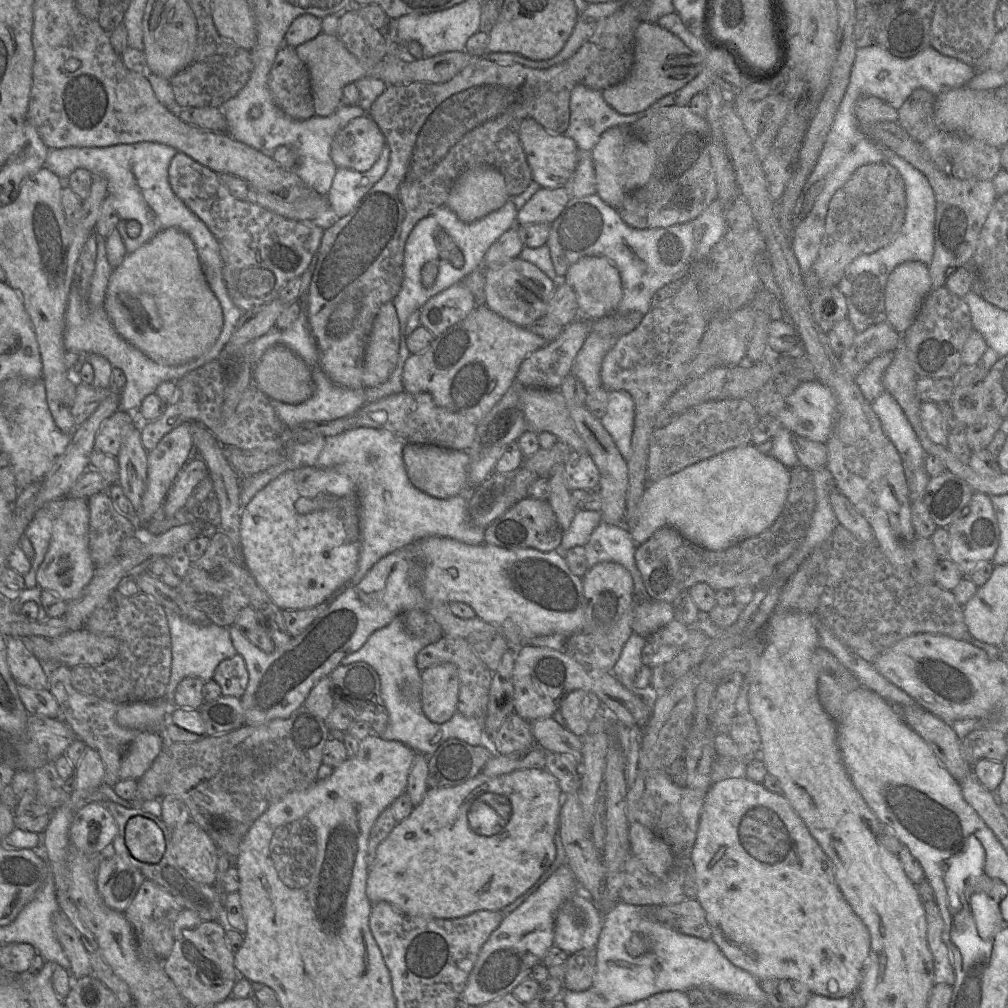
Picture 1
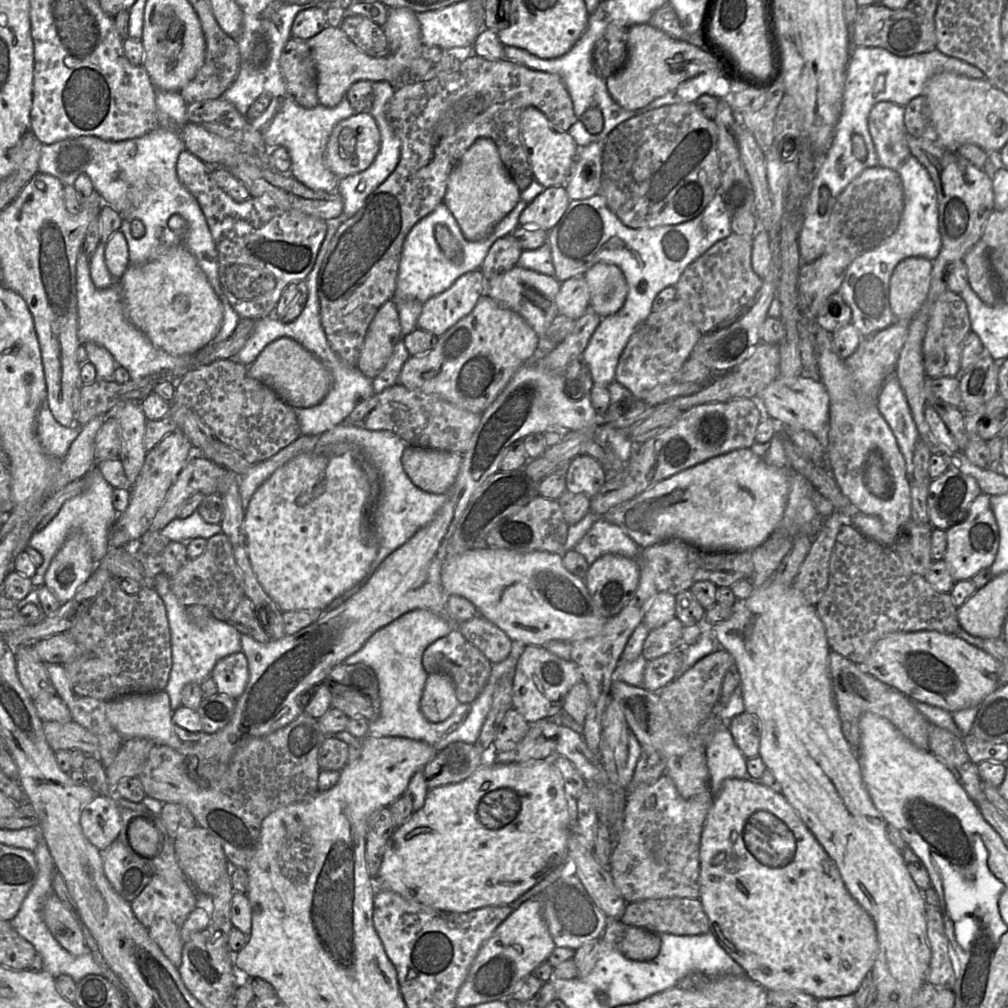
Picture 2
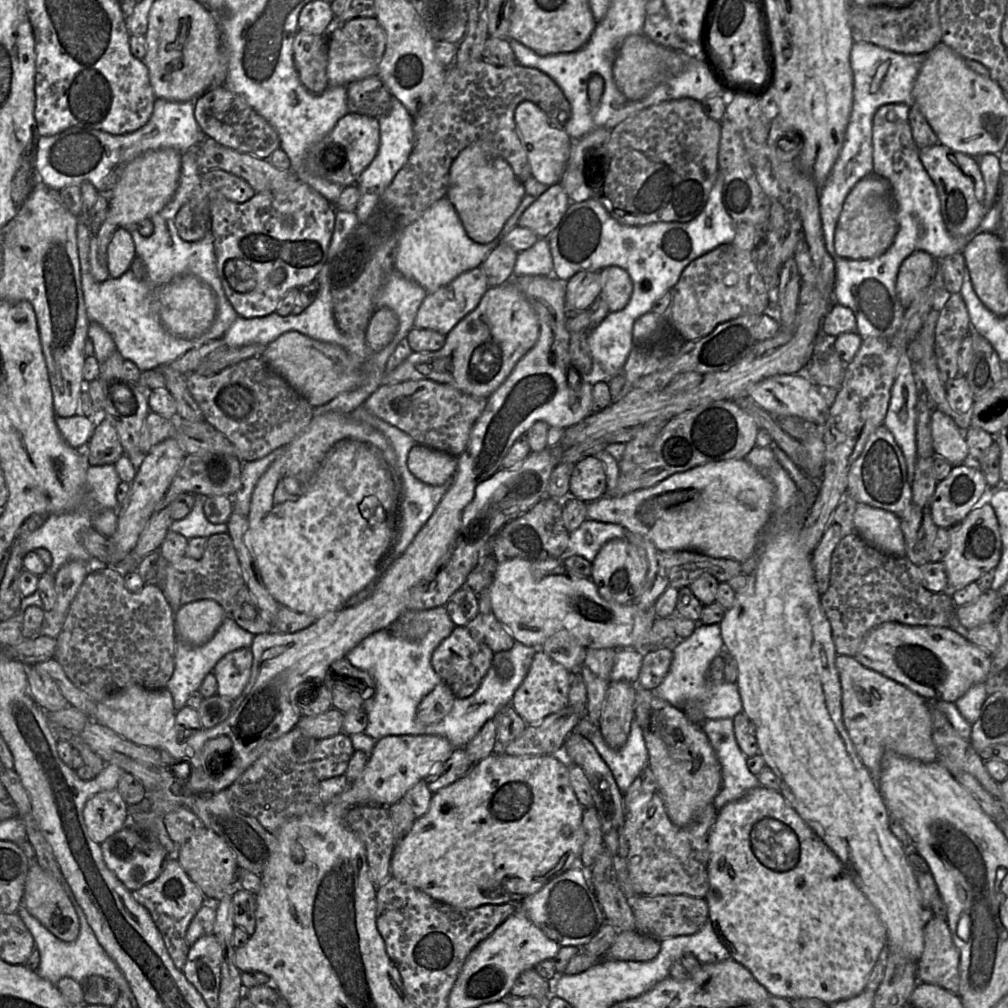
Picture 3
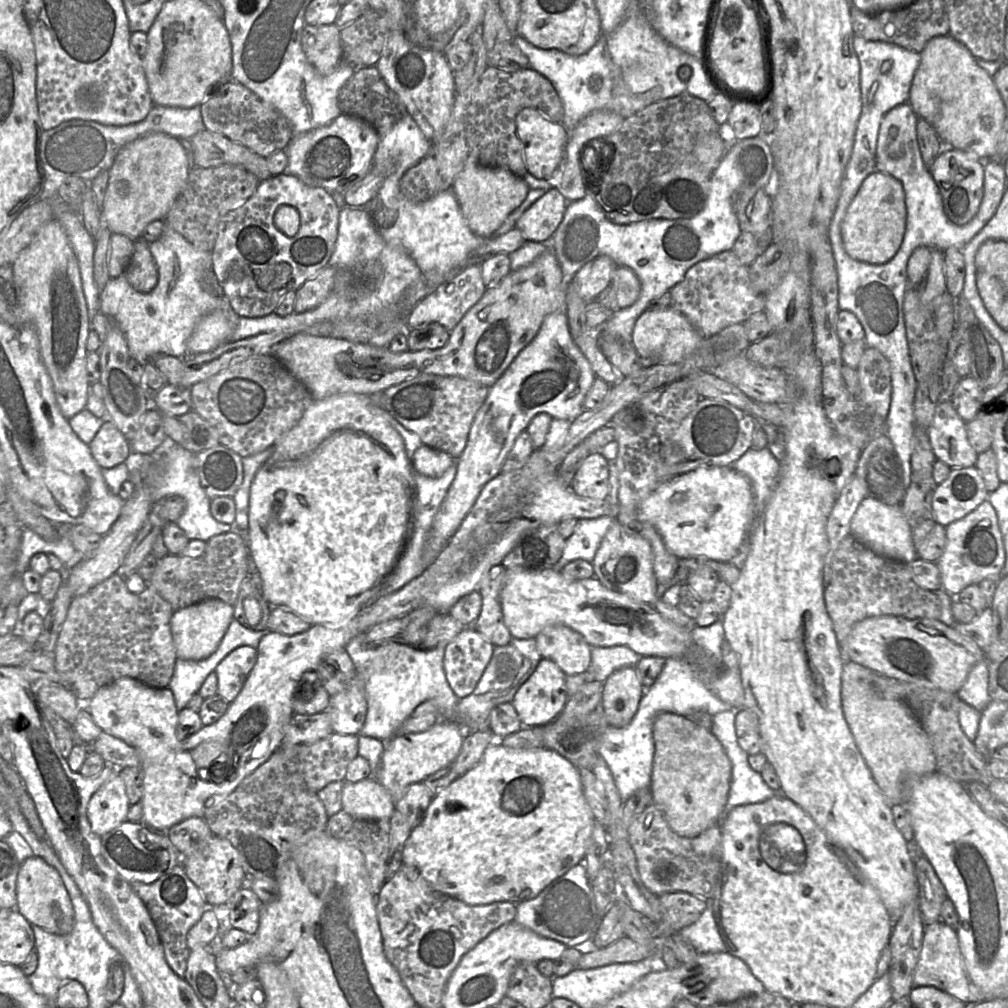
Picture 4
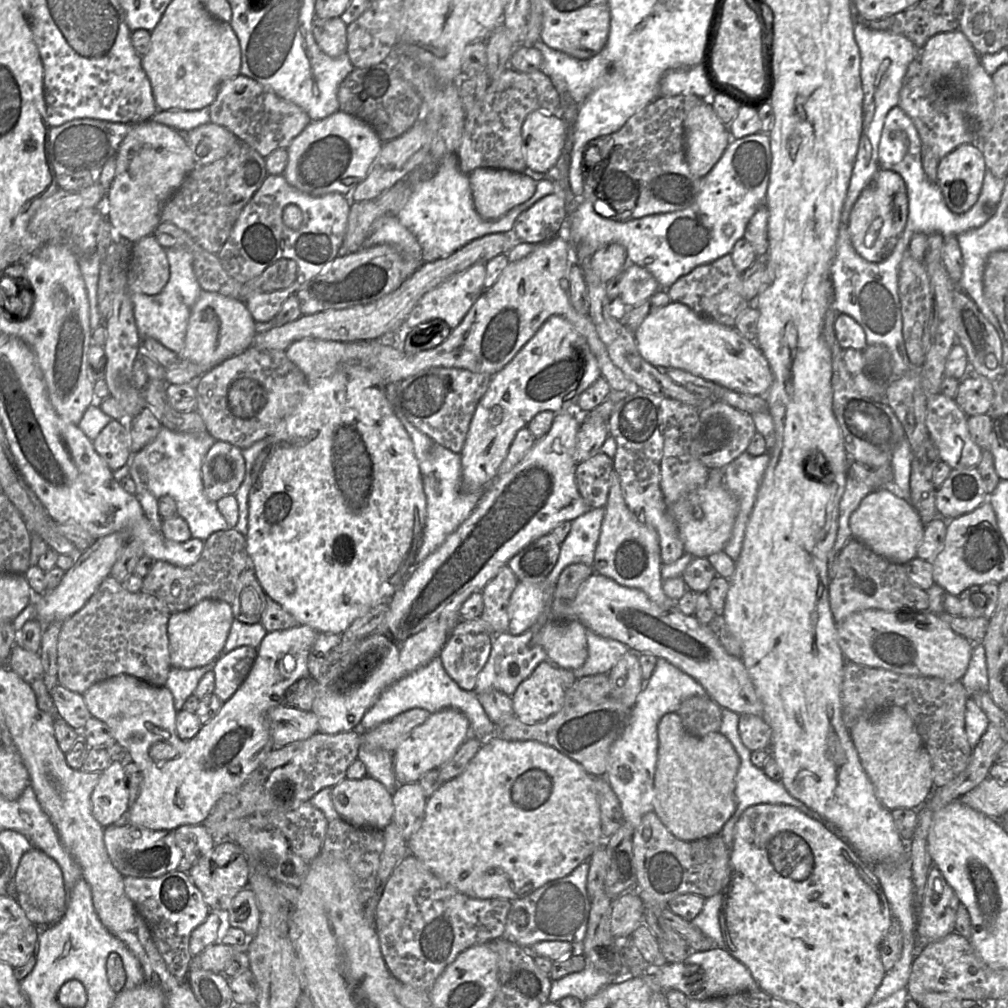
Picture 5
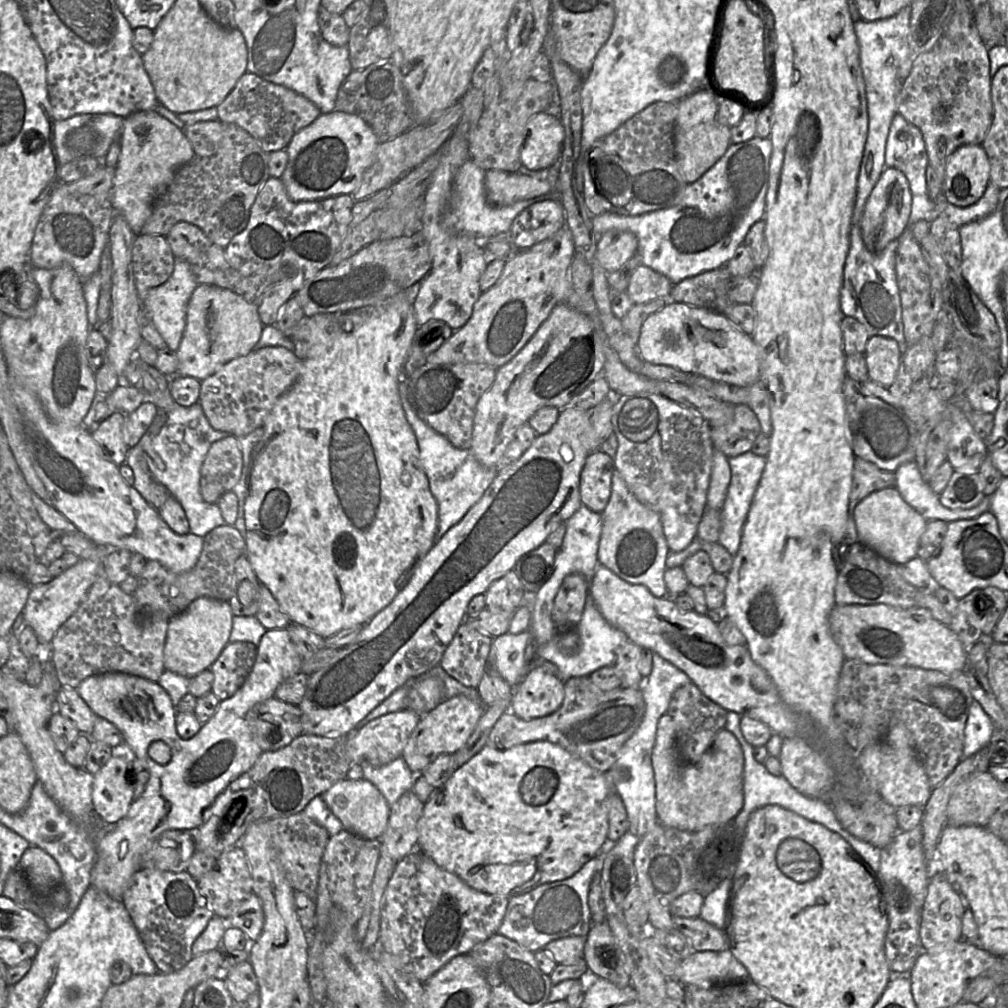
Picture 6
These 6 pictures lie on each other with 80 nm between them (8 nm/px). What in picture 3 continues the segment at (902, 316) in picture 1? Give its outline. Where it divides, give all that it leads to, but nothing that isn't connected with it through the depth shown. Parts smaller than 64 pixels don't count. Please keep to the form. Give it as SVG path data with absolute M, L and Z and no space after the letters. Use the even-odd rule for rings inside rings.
M915 251L902 262L896 280L896 293L905 308L932 282L936 263L925 251Z

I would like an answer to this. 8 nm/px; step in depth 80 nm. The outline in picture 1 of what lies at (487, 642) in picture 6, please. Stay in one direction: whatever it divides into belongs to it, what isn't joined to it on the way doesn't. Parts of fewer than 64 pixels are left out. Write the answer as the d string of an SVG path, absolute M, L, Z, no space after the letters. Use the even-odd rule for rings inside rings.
M443 636L440 640L427 645L416 656L416 664L420 671L432 668L441 663L452 663L459 675L459 694L457 710L467 717L474 717L484 721L489 704L489 693L493 672L477 656L466 639Z

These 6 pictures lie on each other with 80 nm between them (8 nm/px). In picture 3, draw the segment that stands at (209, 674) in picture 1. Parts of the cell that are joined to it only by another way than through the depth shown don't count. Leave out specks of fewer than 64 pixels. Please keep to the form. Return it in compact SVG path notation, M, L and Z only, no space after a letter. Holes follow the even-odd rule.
M226 616L214 636L205 644L195 646L183 640L176 632L175 667L166 689L173 697L176 712L186 706L190 694L199 690L207 674L213 673L217 662L227 653L240 648L250 648L255 635L242 629L231 616Z

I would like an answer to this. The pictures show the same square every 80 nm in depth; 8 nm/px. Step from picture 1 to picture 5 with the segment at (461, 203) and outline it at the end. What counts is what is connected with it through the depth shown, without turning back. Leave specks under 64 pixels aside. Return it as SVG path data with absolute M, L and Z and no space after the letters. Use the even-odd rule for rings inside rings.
M478 168L468 175L473 204L487 221L495 221L535 193L537 182L531 177L506 169Z

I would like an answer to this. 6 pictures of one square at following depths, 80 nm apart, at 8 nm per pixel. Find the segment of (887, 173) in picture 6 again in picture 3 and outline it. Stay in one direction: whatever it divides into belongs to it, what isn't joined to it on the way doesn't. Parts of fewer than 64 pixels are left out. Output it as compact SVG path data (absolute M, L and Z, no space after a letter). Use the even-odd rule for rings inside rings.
M875 173L861 179L845 199L834 237L835 252L849 260L867 260L883 255L899 231L897 203L890 182Z

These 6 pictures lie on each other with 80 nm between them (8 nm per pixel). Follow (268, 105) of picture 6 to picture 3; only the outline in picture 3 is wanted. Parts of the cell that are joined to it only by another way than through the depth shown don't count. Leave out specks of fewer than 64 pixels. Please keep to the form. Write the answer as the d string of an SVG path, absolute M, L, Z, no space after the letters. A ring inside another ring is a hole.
M225 85L209 89L197 97L194 115L206 137L239 152L269 160L271 154L280 148L280 139L274 128L242 96L228 90Z

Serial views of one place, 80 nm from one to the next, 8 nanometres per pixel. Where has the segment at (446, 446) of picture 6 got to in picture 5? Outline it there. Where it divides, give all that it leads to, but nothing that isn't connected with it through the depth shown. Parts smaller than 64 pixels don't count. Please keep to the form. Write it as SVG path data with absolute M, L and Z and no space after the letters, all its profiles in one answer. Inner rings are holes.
M398 414L405 430L409 434L414 453L419 463L419 469L426 496L426 519L423 529L422 543L417 551L412 573L430 554L435 552L454 532L460 524L470 515L476 507L482 492L467 492L461 488L461 457L444 446L436 443L426 434L413 426L402 414Z

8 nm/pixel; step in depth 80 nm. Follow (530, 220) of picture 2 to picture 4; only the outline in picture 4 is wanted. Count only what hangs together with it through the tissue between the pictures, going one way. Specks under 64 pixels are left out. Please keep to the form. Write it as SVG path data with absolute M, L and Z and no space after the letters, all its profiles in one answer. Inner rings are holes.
M555 184L521 215L516 228L527 242L549 244L564 217L567 203Z

